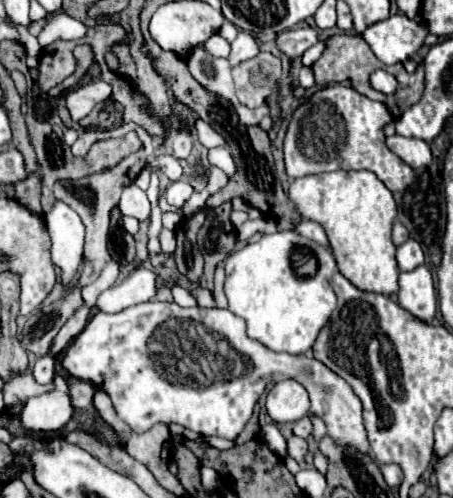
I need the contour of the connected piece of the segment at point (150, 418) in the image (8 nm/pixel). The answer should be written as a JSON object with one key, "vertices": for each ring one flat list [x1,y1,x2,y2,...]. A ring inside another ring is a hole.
{"vertices":[[145,302,131,308,125,308,117,314,97,312,85,326,81,334,67,346,67,354,63,356,63,368,77,380,91,382,95,388,105,390,113,406,123,422,127,422,135,432,145,432,153,424,179,424,197,434,205,436,221,436,227,440,235,440,243,430,247,420,253,414,253,406,261,392,265,390,269,380,293,378,305,386,311,398,311,412,321,416,327,424,327,434,345,446,355,446,361,452,369,452,369,442,361,418,361,402,353,394,351,386,333,374,325,364,307,356,291,356,277,354,265,348,261,342,251,340,245,334,245,322,233,316,229,310,219,308,181,308,175,302],[169,318,187,318,197,320,221,334,223,338,231,338,231,348,241,354,245,362,249,362,251,370,241,378,233,378,229,382,211,384,207,388,189,388,175,386,163,374,155,370,155,362,149,350,149,338,157,326,167,322]]}

